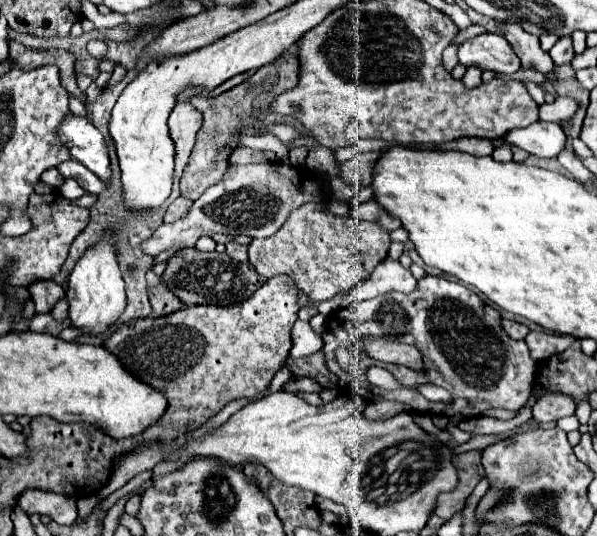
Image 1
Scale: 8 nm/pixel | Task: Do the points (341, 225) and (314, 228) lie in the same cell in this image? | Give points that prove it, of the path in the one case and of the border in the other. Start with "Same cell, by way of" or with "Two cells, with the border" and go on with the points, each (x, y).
Same cell, by way of (327, 220)

